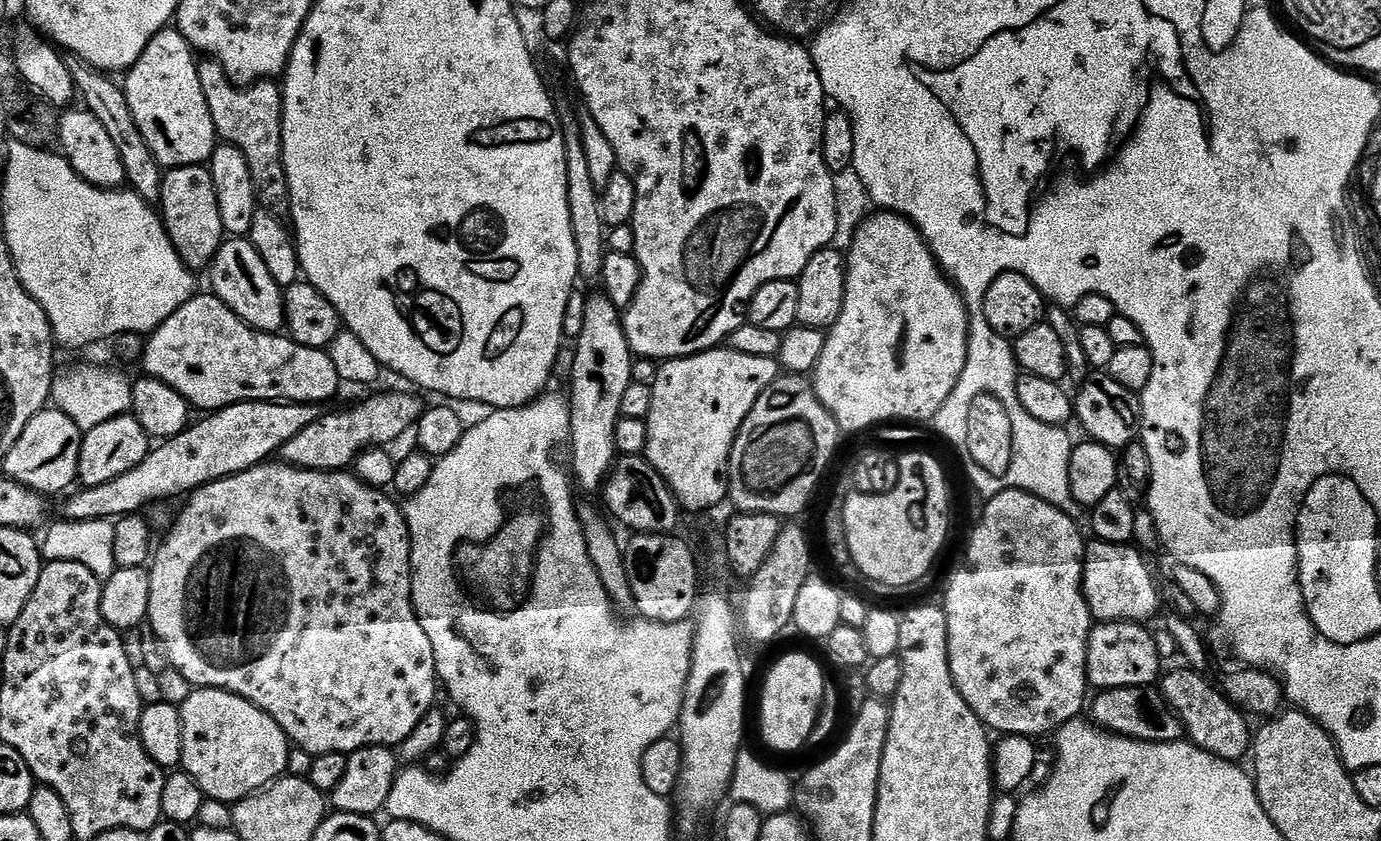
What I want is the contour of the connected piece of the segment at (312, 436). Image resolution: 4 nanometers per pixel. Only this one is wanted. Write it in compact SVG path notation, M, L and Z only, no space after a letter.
M388 392L385 396L376 396L373 400L368 400L358 408L352 408L346 412L336 412L330 416L321 415L319 420L315 420L302 434L296 434L290 442L286 442L280 448L279 459L285 464L292 465L293 468L305 468L315 472L338 472L348 470L355 465L358 457L369 450L380 450L384 444L392 444L404 431L411 429L416 421L424 415L426 404L423 404L416 396L411 396L408 392Z

